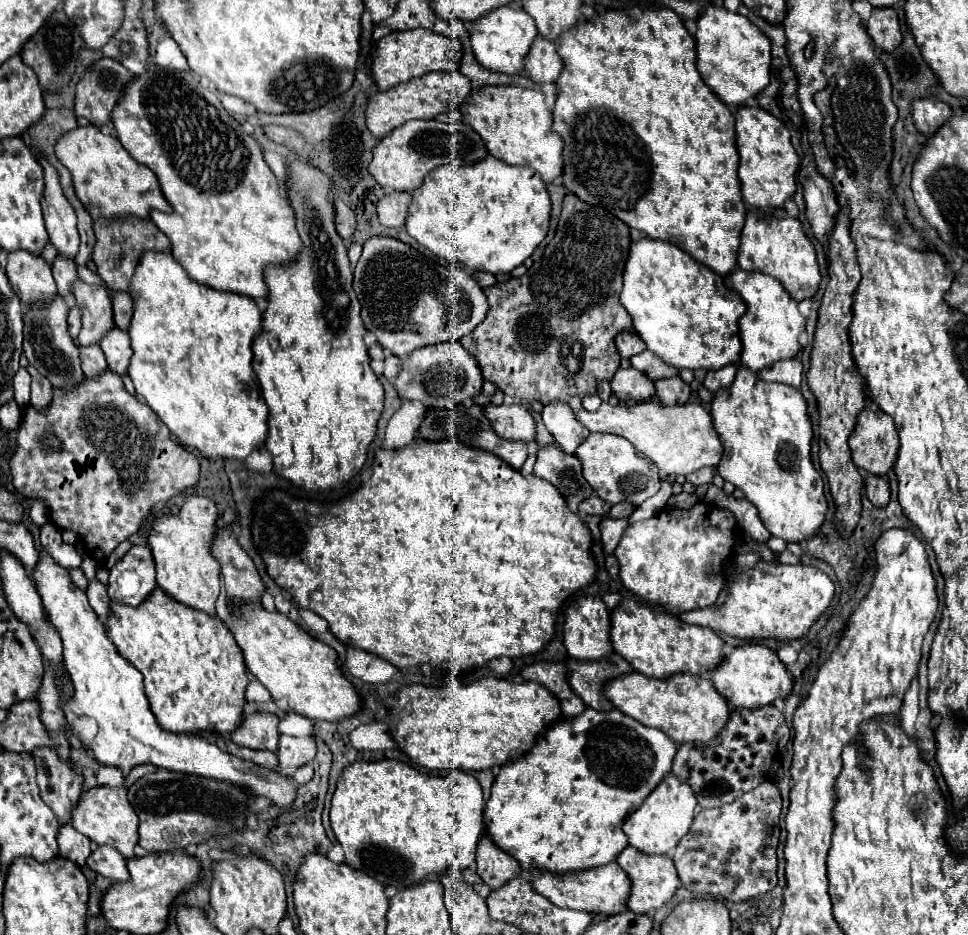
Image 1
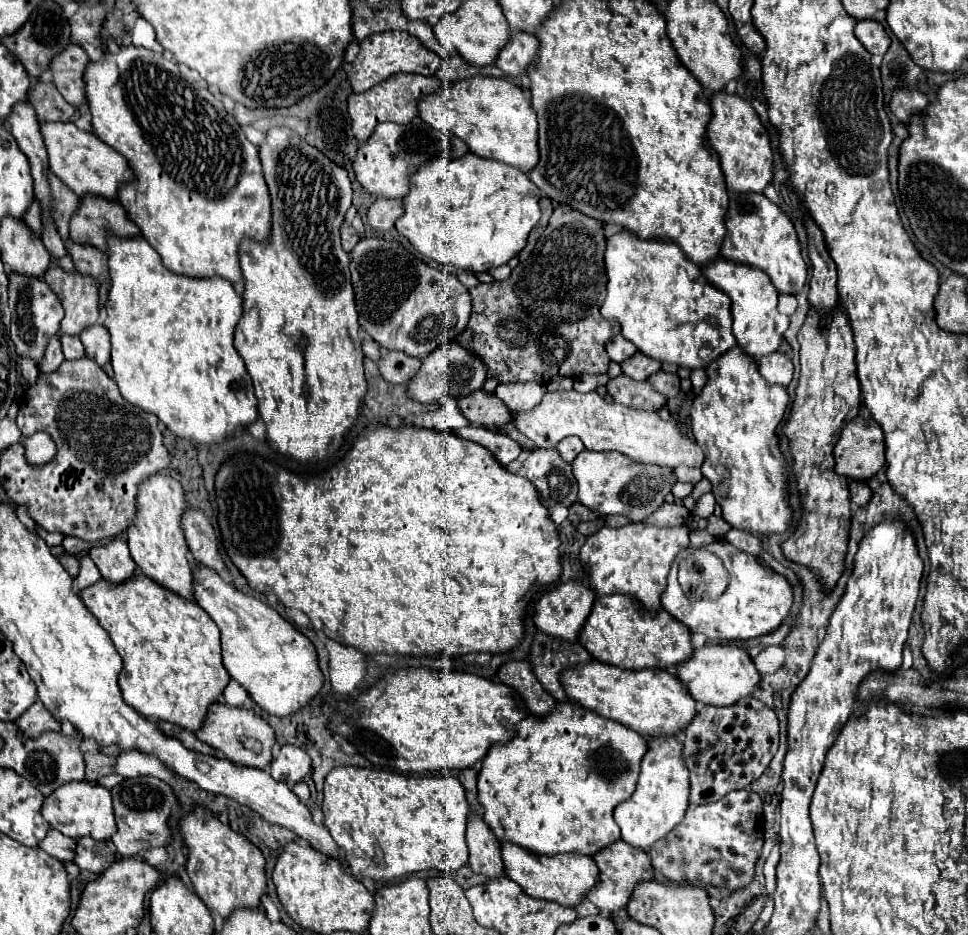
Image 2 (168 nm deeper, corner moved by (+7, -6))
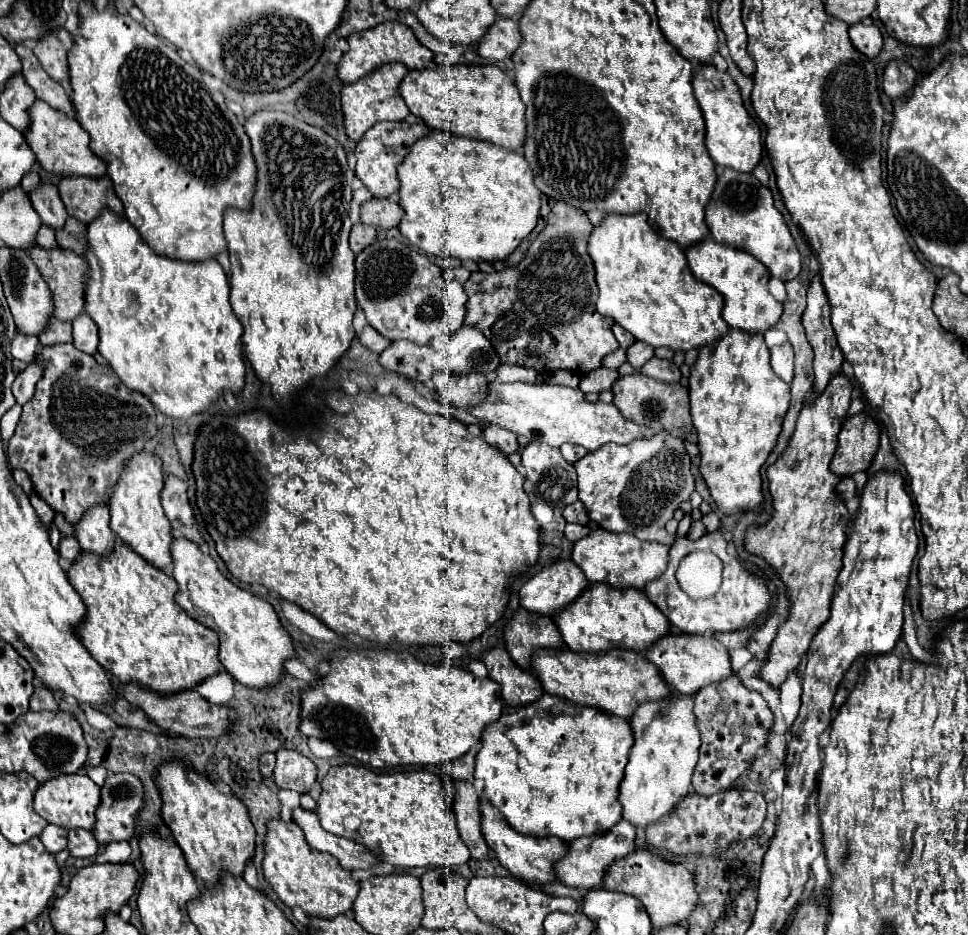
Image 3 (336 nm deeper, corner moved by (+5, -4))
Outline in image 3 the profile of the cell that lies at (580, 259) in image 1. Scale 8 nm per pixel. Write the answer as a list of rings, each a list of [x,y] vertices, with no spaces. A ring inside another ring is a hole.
[[[559,201],[547,219],[547,227],[531,243],[519,265],[495,273],[471,273],[469,281],[463,285],[469,295],[463,325],[475,327],[483,335],[491,337],[501,363],[535,369],[541,375],[555,369],[579,371],[579,375],[587,375],[589,371],[599,369],[601,359],[619,347],[611,331],[615,321],[595,311],[599,289],[595,287],[595,265],[591,263],[591,257],[587,257],[587,239],[593,227],[595,225],[587,219],[585,211]]]

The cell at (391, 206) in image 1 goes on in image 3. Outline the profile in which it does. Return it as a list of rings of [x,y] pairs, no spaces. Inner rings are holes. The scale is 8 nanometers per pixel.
[[[371,199],[361,207],[361,221],[365,225],[391,229],[397,227],[401,217],[403,217],[403,209],[399,207],[399,203],[389,199]]]

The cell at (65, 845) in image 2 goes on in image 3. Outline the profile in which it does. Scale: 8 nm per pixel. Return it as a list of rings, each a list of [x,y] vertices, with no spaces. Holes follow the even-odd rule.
[[[47,825],[43,829],[43,833],[39,835],[39,839],[45,845],[45,849],[53,855],[67,847],[67,831],[63,827],[57,827],[57,825]]]

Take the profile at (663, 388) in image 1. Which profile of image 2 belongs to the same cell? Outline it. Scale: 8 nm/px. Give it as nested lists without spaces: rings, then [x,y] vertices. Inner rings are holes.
[[[657,371],[653,375],[649,375],[647,379],[661,395],[665,395],[667,399],[675,399],[681,393],[679,387],[679,377],[675,373],[665,373],[665,371]]]

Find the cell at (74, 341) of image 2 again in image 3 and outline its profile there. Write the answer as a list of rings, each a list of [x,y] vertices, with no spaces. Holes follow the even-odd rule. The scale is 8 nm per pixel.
[[[51,319],[51,325],[39,335],[41,345],[57,345],[57,343],[73,343],[71,339],[71,323]]]

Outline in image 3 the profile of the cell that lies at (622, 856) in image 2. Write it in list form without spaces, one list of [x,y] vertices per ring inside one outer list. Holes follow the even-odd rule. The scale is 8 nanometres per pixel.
[[[621,819],[615,827],[611,827],[607,833],[599,837],[581,837],[581,839],[569,841],[569,855],[555,865],[557,879],[567,887],[575,887],[575,889],[585,889],[585,891],[599,889],[603,887],[603,877],[607,875],[607,869],[611,867],[611,863],[635,853],[635,849],[637,849],[635,827],[625,819]]]

